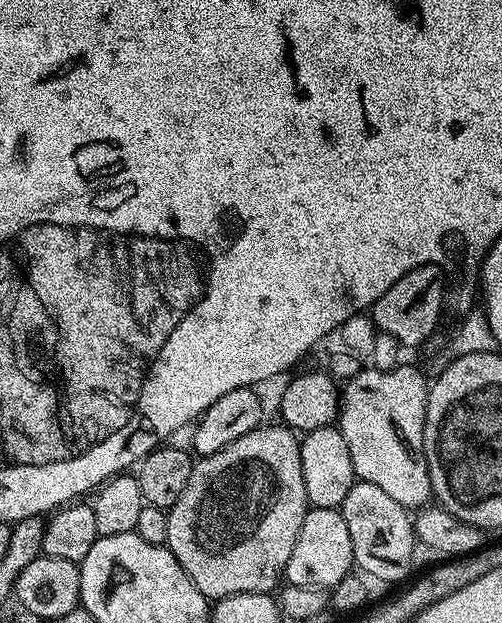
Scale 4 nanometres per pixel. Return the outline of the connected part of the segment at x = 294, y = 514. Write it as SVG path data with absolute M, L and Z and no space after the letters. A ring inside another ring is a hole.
M259 425L252 433L244 433L244 437L232 441L216 453L201 456L195 462L192 477L188 477L188 485L184 488L184 493L180 493L180 501L176 501L176 505L168 508L168 537L165 546L170 548L171 553L176 557L176 561L180 561L180 565L186 570L188 577L192 577L196 589L200 589L200 593L210 601L217 601L236 593L273 592L275 590L273 587L276 586L275 588L277 588L283 578L288 565L288 557L292 557L292 545L296 545L300 525L304 525L308 504L306 502L306 490L304 489L304 473L300 465L302 449L299 436L285 425L277 425L278 427L266 426Z

